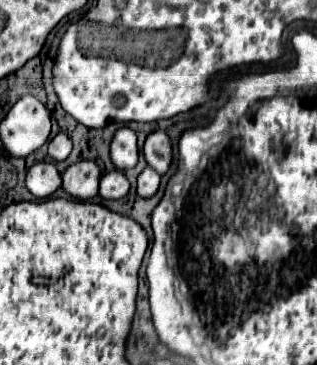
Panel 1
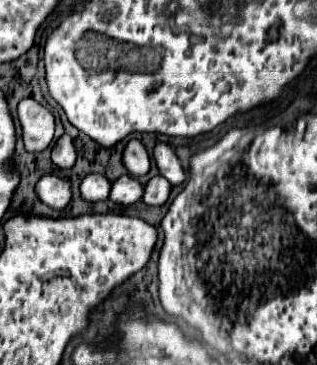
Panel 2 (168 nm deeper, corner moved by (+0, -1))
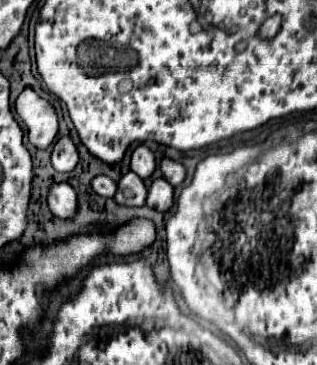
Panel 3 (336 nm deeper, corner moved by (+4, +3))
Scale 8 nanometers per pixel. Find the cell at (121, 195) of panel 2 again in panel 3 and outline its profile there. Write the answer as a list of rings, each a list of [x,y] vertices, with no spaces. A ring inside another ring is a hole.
[[[129,171],[127,175],[121,177],[117,195],[113,199],[119,205],[141,207],[141,205],[145,205],[145,199],[147,199],[147,187],[145,187],[145,183],[143,183],[143,179],[139,175],[135,175],[133,171]]]

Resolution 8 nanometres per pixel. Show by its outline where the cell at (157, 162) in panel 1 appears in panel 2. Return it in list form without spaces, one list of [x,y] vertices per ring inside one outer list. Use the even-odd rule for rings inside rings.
[[[157,143],[155,149],[153,149],[153,157],[155,157],[155,163],[159,167],[159,173],[171,183],[171,185],[179,185],[185,181],[185,173],[183,173],[183,167],[173,151],[171,145],[167,143]]]

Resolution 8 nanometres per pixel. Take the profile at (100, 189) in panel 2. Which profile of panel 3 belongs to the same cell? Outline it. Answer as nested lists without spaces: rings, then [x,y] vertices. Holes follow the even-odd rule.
[[[105,175],[95,177],[95,179],[91,181],[91,187],[93,187],[93,191],[95,191],[97,195],[101,195],[101,197],[113,197],[113,195],[117,193],[117,183],[111,181],[111,179],[105,177]]]

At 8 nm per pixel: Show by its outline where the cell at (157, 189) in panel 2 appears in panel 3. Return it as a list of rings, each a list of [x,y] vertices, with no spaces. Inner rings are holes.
[[[155,179],[149,187],[147,207],[157,211],[169,211],[173,207],[173,187],[165,179]]]

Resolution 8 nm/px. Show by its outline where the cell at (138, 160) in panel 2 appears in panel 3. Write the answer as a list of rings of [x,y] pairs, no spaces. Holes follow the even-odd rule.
[[[137,147],[131,155],[131,171],[137,173],[141,179],[147,179],[153,175],[153,171],[157,169],[157,161],[155,155],[147,149],[147,147]]]

